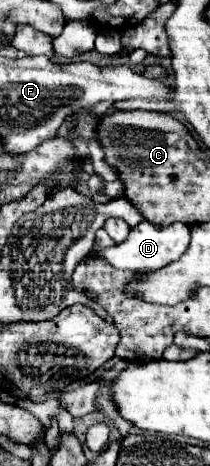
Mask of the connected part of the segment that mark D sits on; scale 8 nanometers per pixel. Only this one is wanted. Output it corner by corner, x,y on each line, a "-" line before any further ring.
142,221
138,227
134,227
128,235
128,239
114,247
94,247
92,253
100,259
108,261
116,269
130,269
130,271
154,271
160,269
176,259
182,257
182,253
190,245
190,229
184,223
172,223
166,227
152,225
150,221

